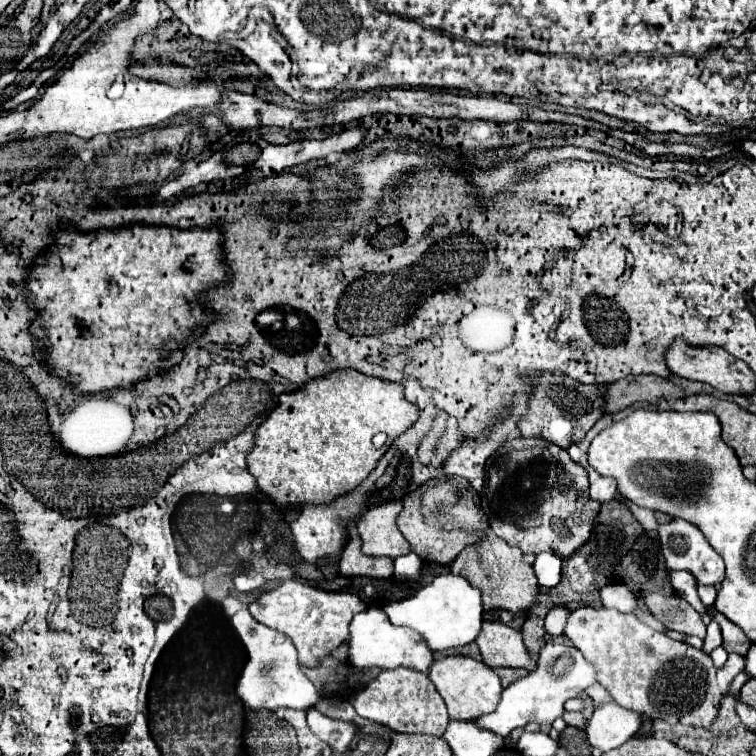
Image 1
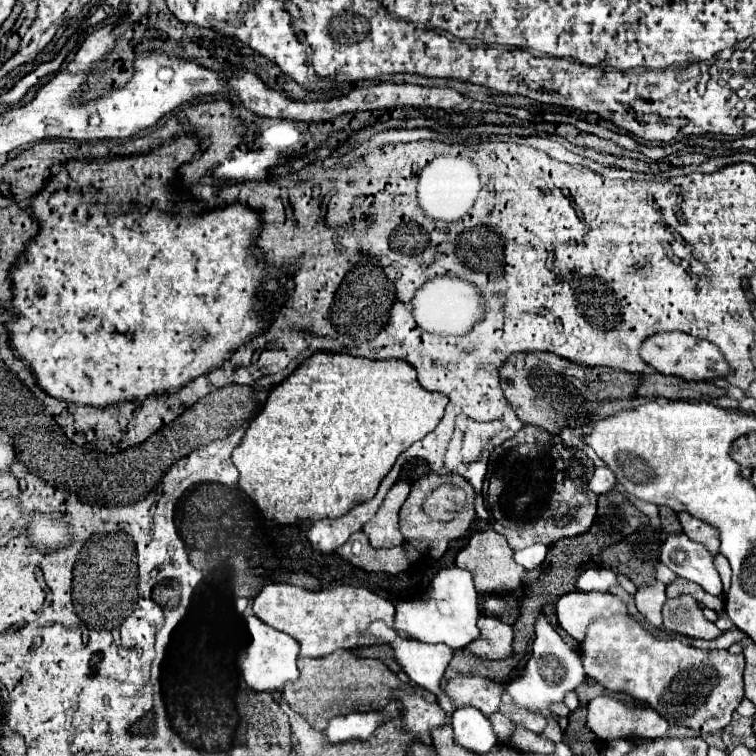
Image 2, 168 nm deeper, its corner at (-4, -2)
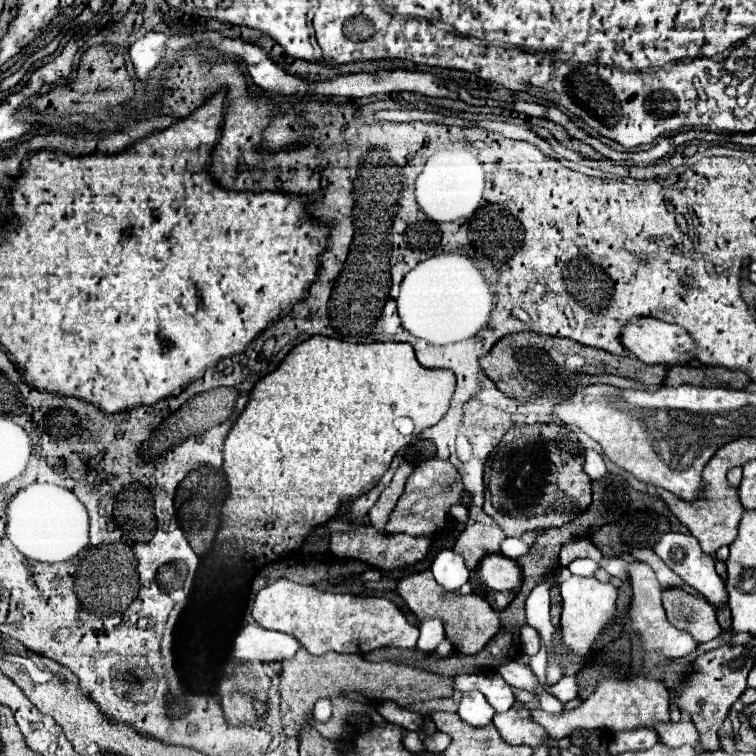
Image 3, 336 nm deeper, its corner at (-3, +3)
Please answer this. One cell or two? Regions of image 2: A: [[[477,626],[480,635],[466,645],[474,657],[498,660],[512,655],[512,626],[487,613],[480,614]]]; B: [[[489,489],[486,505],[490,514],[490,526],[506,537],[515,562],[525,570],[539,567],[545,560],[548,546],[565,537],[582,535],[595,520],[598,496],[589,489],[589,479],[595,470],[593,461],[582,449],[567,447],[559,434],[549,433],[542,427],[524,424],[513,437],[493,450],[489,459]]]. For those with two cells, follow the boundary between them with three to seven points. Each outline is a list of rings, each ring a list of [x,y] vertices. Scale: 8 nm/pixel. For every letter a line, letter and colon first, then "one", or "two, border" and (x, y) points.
A: one
B: two, border (547, 546), (541, 542), (536, 542), (514, 552)

